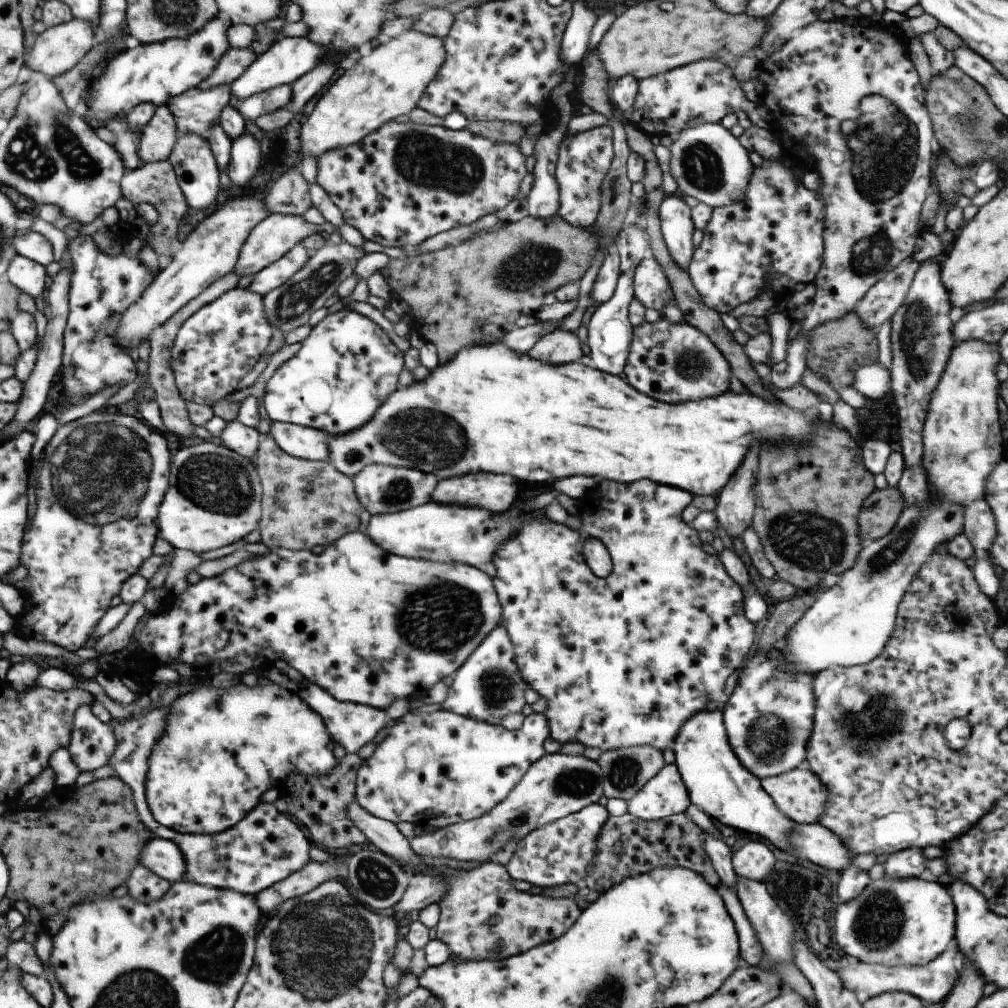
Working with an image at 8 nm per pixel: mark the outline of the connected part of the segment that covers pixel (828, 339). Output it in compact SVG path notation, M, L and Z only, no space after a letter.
M855 311L822 322L807 333L806 368L813 374L818 374L821 378L824 378L835 392L843 387L853 387L852 384L849 384L849 382L852 382L853 372L863 365L872 365L878 362L875 334L876 330L864 327Z

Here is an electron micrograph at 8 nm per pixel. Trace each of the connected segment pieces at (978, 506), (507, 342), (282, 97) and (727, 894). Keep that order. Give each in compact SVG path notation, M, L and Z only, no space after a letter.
M983 498L970 502L963 509L962 534L970 542L975 554L984 555L996 535L989 505Z
M537 321L534 324L525 327L514 327L505 336L501 342L508 349L518 353L526 353L544 334L559 328L560 321L546 321L546 323Z
M291 85L276 86L248 96L238 111L245 122L251 124L258 116L283 109L290 102L290 96Z
M718 883L717 893L723 899L727 914L733 921L736 935L738 936L738 953L741 963L758 965L762 959L762 948L756 937L753 927L749 924L735 891Z

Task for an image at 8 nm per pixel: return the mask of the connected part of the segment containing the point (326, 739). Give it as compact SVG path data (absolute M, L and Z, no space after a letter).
M200 681L200 687L192 689L184 694L179 694L167 707L167 730L163 729L161 738L152 746L149 764L144 778L144 797L155 822L162 824L178 833L191 833L196 835L208 835L221 832L239 822L260 801L261 794L269 790L277 780L285 778L289 772L302 774L303 776L317 777L318 774L328 773L338 761L332 754L334 743L326 731L322 718L301 700L297 694L287 691L285 687L274 683L254 685L248 687L238 683L227 688L213 687L205 681Z

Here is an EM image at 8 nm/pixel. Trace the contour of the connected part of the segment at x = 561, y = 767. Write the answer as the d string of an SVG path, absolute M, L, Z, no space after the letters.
M544 753L539 760L529 765L519 782L487 814L440 829L425 830L425 834L412 837L408 843L411 850L421 858L443 857L481 864L489 861L489 856L495 854L511 838L522 839L540 826L597 803L601 795L602 772L596 761L583 755Z

